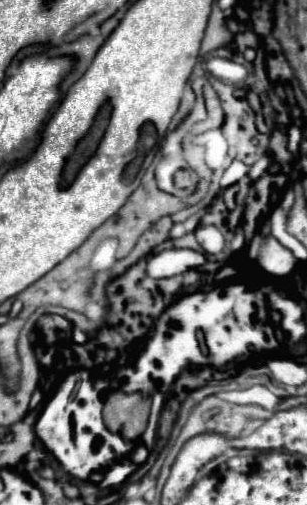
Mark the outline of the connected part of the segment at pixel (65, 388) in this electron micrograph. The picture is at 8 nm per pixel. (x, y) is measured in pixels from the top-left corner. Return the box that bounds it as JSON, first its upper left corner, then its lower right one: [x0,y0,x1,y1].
[35,369,137,489]

